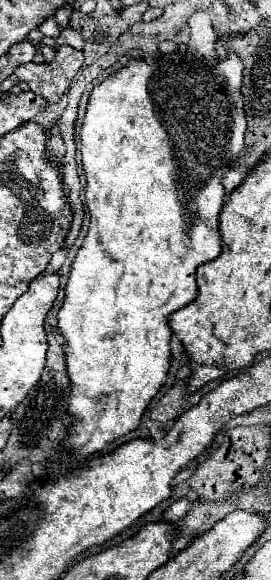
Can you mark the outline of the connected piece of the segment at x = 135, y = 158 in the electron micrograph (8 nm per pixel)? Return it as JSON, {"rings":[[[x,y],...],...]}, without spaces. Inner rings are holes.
{"rings":[[[229,49],[225,57],[215,57],[215,59],[191,59],[183,63],[173,63],[167,57],[159,57],[153,61],[145,59],[131,59],[123,69],[111,73],[105,81],[93,87],[89,103],[87,103],[87,113],[85,121],[81,127],[81,159],[83,159],[83,169],[87,177],[87,189],[85,189],[85,203],[89,207],[89,231],[85,235],[85,241],[81,249],[77,251],[73,269],[69,273],[67,285],[65,285],[65,301],[63,307],[59,309],[59,329],[65,335],[65,357],[67,357],[67,373],[71,379],[71,393],[69,393],[69,415],[79,417],[77,421],[71,423],[69,439],[63,442],[66,450],[77,451],[81,455],[80,459],[72,460],[75,463],[82,462],[95,451],[105,449],[113,439],[133,431],[139,425],[139,419],[149,405],[149,401],[157,395],[159,387],[165,383],[167,371],[169,371],[169,341],[171,341],[171,327],[169,327],[169,317],[177,309],[185,307],[197,297],[197,285],[195,285],[195,269],[201,263],[213,261],[221,253],[221,233],[219,233],[219,213],[225,203],[225,187],[223,187],[223,169],[229,167],[241,153],[243,149],[243,135],[247,129],[245,121],[245,111],[243,111],[243,61],[241,57]],[[173,99],[177,103],[183,103],[179,107],[173,107]]]}

